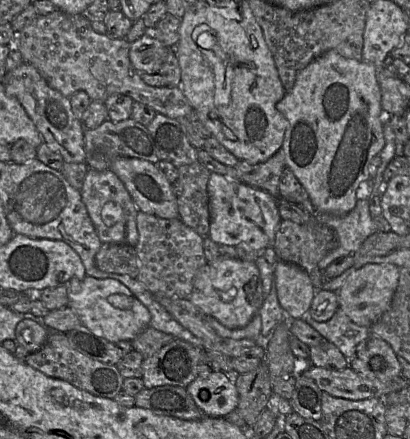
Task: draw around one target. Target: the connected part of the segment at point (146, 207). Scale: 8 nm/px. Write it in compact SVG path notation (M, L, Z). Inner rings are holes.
M120 157L109 169L123 182L139 211L164 219L179 218L178 197L157 164L134 157Z

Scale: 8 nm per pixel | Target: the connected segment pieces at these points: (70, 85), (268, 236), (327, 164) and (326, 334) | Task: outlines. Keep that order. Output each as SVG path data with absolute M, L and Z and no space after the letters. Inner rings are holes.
M57 10L48 15L39 15L29 25L15 32L14 47L21 53L24 62L34 66L50 87L67 98L77 91L85 91L91 100L104 102L112 94L123 94L171 118L186 116L193 109L180 87L155 87L145 83L130 61L127 39L97 33L83 14L73 15Z
M212 173L208 181L210 229L208 237L218 245L247 244L255 251L272 246L276 229L282 220L276 197L267 191L221 174Z
M330 50L298 73L294 86L276 107L288 121L281 146L286 167L300 181L312 204L321 211L335 215L352 211L358 201L357 189L369 179L371 162L385 144L381 89L376 67L364 60L347 58Z
M341 306L326 322L316 321L309 315L304 316L303 319L326 340L336 345L348 360L355 357L358 344L371 334L369 327L354 323Z

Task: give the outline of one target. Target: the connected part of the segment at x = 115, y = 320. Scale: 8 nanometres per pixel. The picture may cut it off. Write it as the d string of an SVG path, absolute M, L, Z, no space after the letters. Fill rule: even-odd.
M86 275L79 280L71 278L64 283L68 290L69 306L79 317L81 324L93 331L98 336L110 342L132 341L150 324L151 314L123 283L116 279L98 279ZM112 294L123 294L129 298L130 306L126 309L119 309L108 302Z

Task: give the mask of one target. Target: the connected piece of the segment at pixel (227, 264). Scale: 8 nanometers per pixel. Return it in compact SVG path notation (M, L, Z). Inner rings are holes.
M220 257L207 262L197 271L188 299L206 316L214 317L225 327L243 328L257 314L264 300L259 269L255 262L237 258Z

